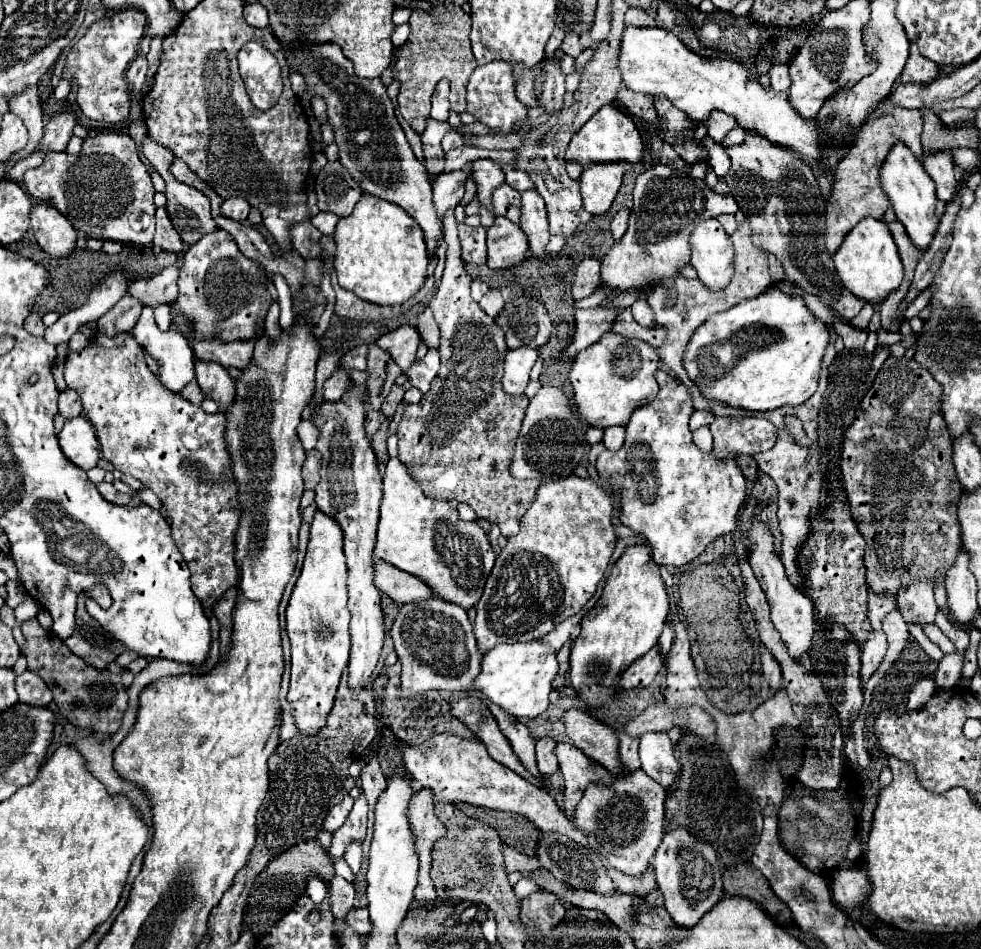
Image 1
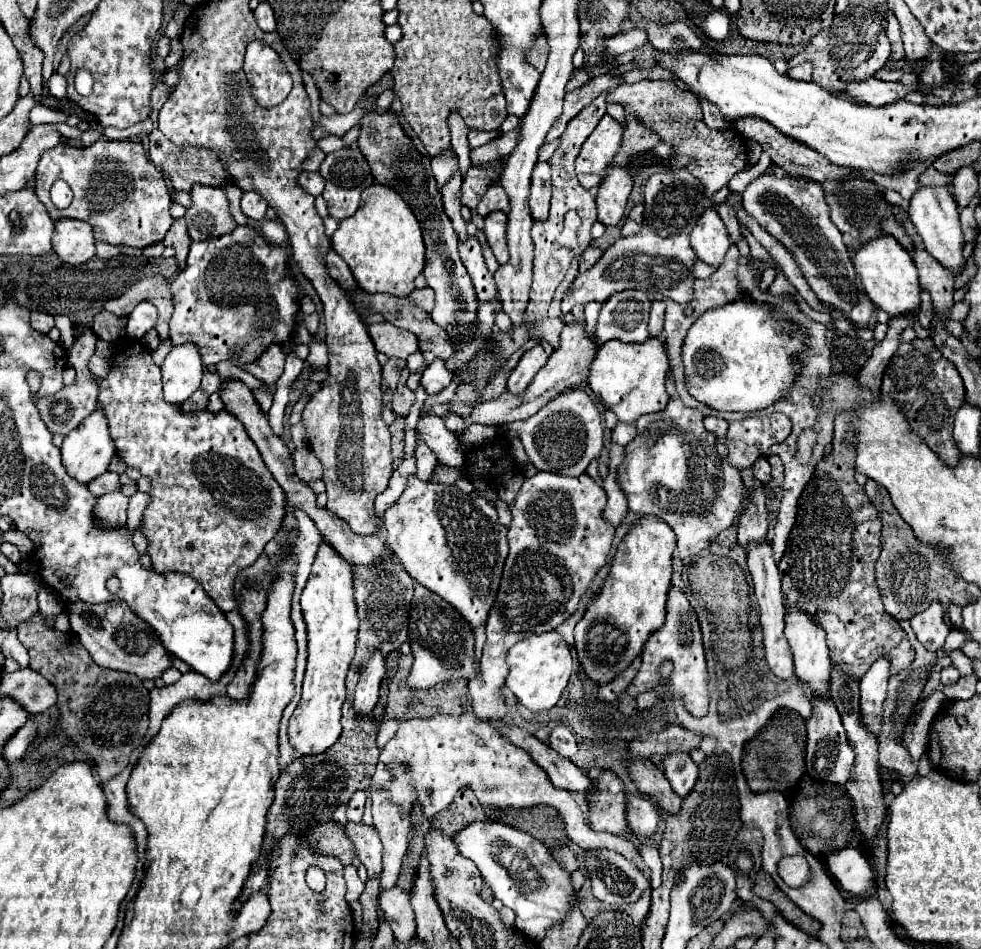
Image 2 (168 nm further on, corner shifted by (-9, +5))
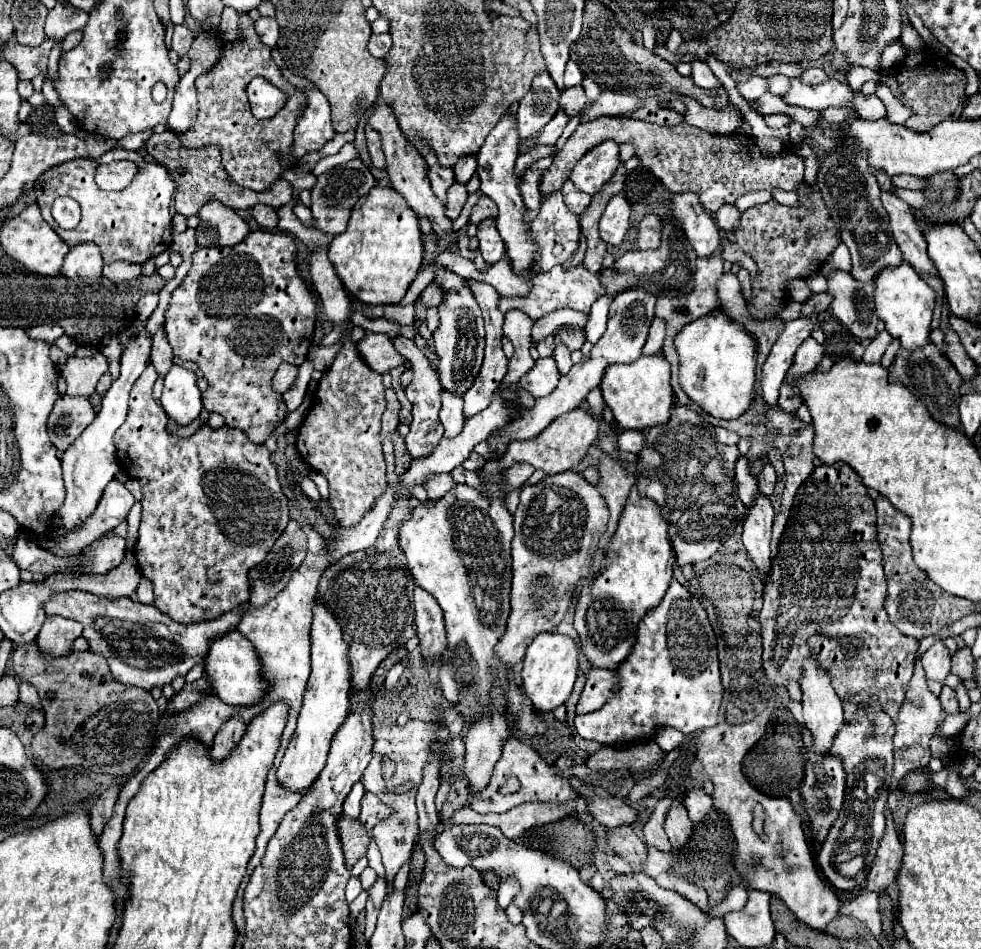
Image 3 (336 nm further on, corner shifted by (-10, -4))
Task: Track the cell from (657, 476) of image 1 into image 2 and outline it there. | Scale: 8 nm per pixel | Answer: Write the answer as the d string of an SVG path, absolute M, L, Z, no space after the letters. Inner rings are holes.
M667 378L667 392L669 392L669 404L665 410L657 414L641 416L637 426L637 436L633 442L625 446L625 460L619 466L619 484L627 496L629 508L637 512L639 516L653 514L665 520L675 536L677 536L677 548L675 556L685 560L695 556L697 552L709 548L709 544L717 538L717 534L725 528L729 528L735 518L743 512L745 500L747 500L747 488L743 486L741 474L737 468L731 468L727 464L727 448L725 444L717 442L717 436L707 432L703 426L703 414L695 408L687 408L673 384L673 378Z

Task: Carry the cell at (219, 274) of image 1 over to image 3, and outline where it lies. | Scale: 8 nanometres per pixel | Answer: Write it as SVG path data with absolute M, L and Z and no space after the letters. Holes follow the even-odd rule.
M260 229L250 231L242 243L232 247L198 247L184 283L174 291L166 309L164 331L174 357L196 361L204 379L210 383L210 389L202 393L204 407L210 413L220 413L228 427L242 429L254 443L264 443L272 427L286 417L282 395L270 387L278 365L302 365L312 343L316 303L296 271L294 253L296 245L292 237Z

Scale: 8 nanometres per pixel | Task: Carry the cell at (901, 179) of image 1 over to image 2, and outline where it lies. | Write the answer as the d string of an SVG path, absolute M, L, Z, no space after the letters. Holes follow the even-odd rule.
M923 186L923 188L919 188L909 202L909 216L917 228L923 244L925 244L925 250L939 264L943 264L943 268L947 268L955 274L961 272L965 268L965 258L963 258L965 238L963 238L963 230L961 230L961 222L959 222L957 204L955 204L953 196L949 194L947 186Z

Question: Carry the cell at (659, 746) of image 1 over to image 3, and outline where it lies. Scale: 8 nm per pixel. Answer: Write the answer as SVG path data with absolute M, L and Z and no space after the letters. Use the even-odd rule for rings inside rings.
M694 787L694 789L686 791L684 807L688 809L690 819L696 823L696 821L702 821L708 815L708 811L712 807L712 799L710 799L710 795L704 793L702 787Z

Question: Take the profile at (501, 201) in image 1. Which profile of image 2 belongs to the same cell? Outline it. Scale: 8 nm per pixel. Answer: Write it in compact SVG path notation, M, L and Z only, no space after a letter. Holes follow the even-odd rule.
M499 184L489 186L487 192L483 194L483 200L477 204L477 212L481 216L487 216L487 214L491 214L495 210L501 210L505 214L509 212L509 198L507 198L507 194L503 192L503 188Z

